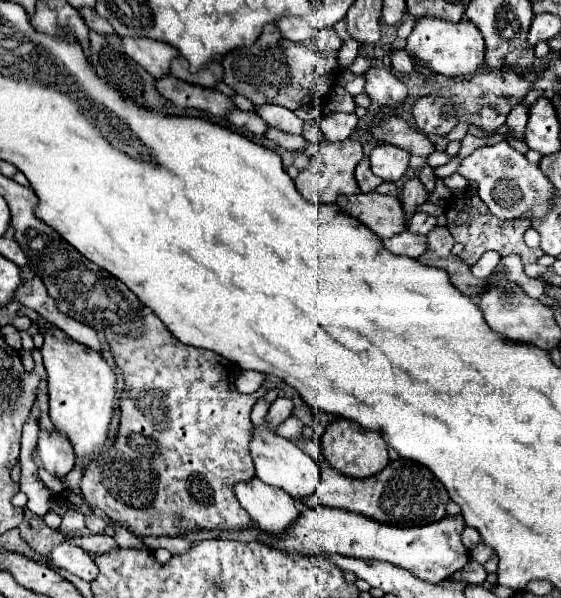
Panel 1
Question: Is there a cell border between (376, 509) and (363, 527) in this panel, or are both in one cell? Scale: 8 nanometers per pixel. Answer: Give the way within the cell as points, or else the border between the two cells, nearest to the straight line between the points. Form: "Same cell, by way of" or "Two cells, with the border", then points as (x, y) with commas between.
Two cells, with the border (330, 507), (337, 508), (341, 511), (357, 512), (359, 515), (367, 516), (372, 520), (377, 520), (379, 523), (391, 524), (395, 527), (412, 527)

